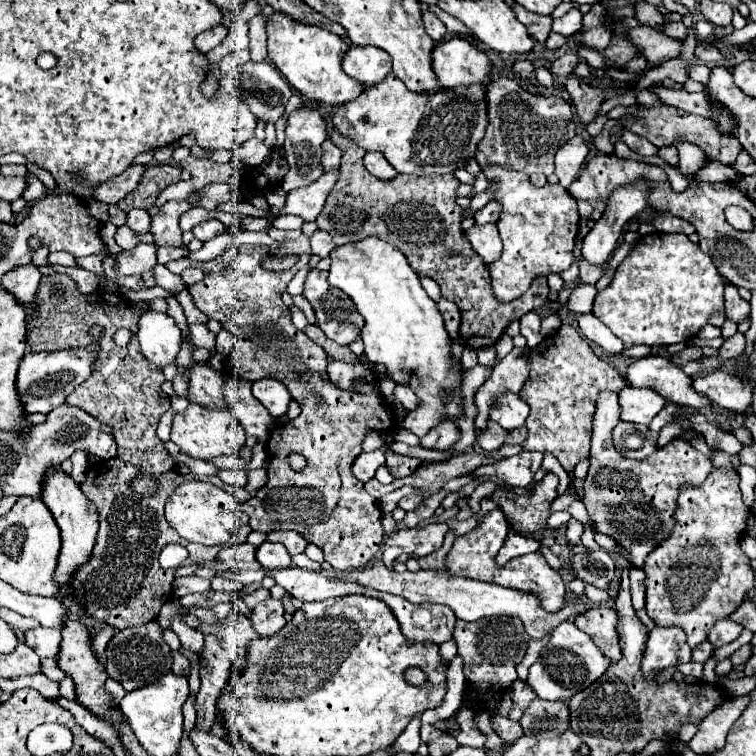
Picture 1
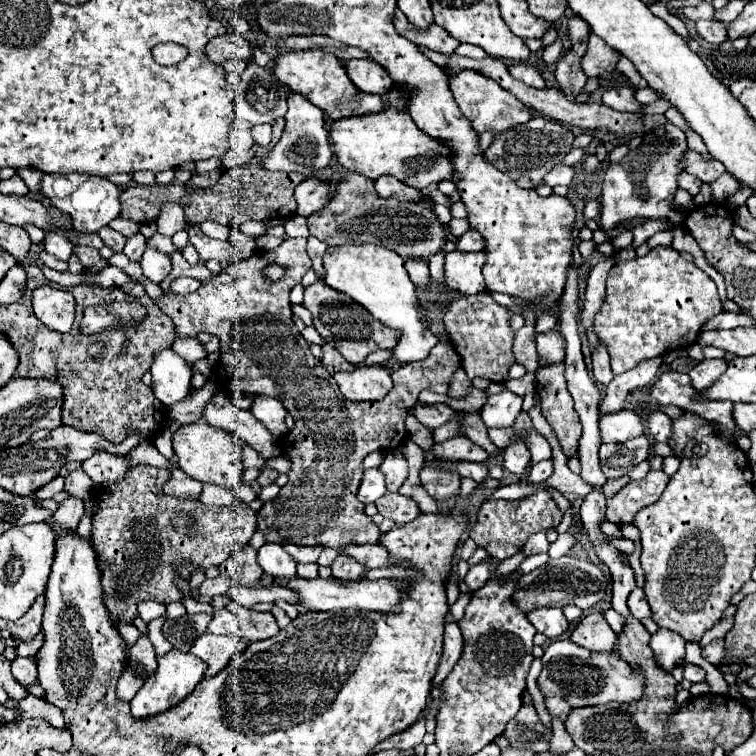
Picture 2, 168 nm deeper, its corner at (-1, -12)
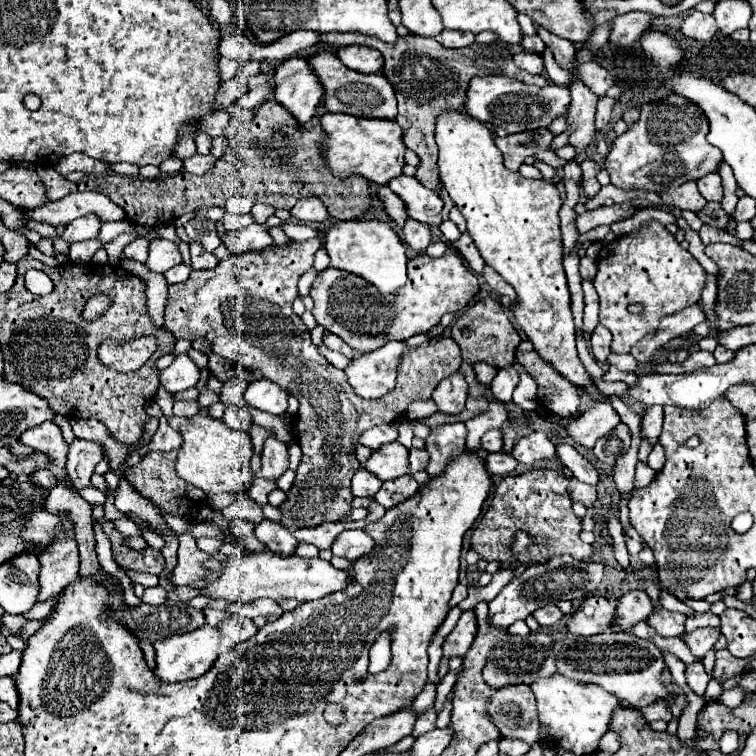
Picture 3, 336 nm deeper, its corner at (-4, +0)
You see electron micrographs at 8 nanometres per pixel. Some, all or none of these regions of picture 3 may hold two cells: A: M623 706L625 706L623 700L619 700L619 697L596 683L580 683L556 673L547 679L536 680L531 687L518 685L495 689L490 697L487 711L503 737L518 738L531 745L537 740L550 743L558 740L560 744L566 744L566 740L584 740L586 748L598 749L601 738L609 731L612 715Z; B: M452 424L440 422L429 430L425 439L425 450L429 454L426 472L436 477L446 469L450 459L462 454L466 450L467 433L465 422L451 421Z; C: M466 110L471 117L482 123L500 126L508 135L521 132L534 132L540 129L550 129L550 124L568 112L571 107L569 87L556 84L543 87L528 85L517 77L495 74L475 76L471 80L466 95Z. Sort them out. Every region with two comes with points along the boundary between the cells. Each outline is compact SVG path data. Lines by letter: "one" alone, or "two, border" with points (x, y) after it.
A: two, border (531, 687), (535, 701), (538, 739)
B: one
C: one

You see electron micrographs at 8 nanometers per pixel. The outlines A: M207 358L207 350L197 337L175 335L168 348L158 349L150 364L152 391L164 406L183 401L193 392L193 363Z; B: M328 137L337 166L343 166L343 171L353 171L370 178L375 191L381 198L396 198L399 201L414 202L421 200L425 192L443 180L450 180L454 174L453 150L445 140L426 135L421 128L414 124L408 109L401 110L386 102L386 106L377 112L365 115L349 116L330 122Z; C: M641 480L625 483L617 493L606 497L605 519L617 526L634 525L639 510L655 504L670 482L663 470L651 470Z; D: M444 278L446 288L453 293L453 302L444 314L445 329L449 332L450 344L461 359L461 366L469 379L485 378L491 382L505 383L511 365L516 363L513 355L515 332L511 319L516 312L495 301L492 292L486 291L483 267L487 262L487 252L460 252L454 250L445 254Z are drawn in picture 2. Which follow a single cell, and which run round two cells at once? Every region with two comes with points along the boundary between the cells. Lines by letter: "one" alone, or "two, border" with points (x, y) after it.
A: two, border (171, 345), (181, 356), (191, 365)
B: two, border (373, 181), (379, 175), (392, 175), (424, 192)
C: one
D: two, border (485, 291), (471, 294), (460, 291), (452, 292)

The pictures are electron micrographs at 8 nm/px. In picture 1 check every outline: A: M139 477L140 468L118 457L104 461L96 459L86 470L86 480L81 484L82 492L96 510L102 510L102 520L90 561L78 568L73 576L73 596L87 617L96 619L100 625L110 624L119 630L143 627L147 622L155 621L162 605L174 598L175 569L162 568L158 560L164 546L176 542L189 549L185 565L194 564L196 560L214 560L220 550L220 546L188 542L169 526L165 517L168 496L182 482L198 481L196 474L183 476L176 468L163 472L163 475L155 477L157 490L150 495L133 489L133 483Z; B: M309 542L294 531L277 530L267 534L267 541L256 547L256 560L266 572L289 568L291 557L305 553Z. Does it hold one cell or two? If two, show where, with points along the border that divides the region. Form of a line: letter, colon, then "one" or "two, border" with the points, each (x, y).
A: one
B: two, border (267, 541), (281, 543), (291, 556)

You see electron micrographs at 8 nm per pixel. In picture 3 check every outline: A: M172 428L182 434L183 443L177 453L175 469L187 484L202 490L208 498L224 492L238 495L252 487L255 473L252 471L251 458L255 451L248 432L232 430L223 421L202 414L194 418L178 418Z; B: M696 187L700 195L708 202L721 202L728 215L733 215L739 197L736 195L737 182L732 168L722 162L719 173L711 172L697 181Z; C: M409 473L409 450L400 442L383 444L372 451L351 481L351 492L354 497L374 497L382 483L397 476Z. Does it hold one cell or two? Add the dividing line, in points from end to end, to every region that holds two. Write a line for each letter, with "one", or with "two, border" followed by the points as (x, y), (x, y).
A: one
B: two, border (719, 173), (722, 183), (721, 201)
C: two, border (362, 465), (372, 473), (383, 482)

